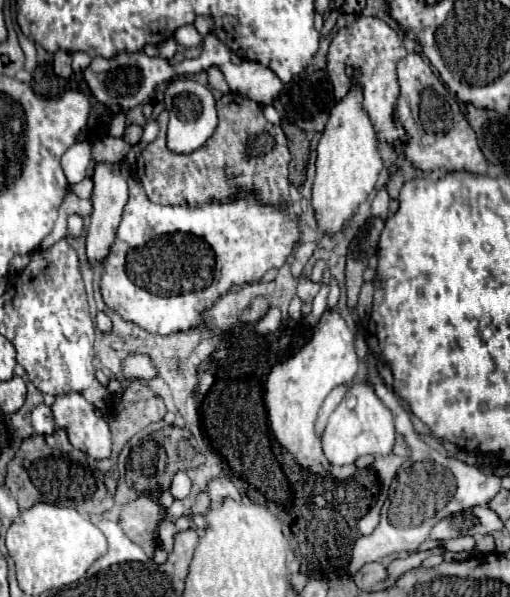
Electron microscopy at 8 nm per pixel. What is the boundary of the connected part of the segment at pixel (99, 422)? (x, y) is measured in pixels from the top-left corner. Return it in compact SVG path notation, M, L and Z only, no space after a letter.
M79 393L55 397L51 419L57 429L65 429L75 449L93 459L105 459L111 453L111 433L99 409Z

